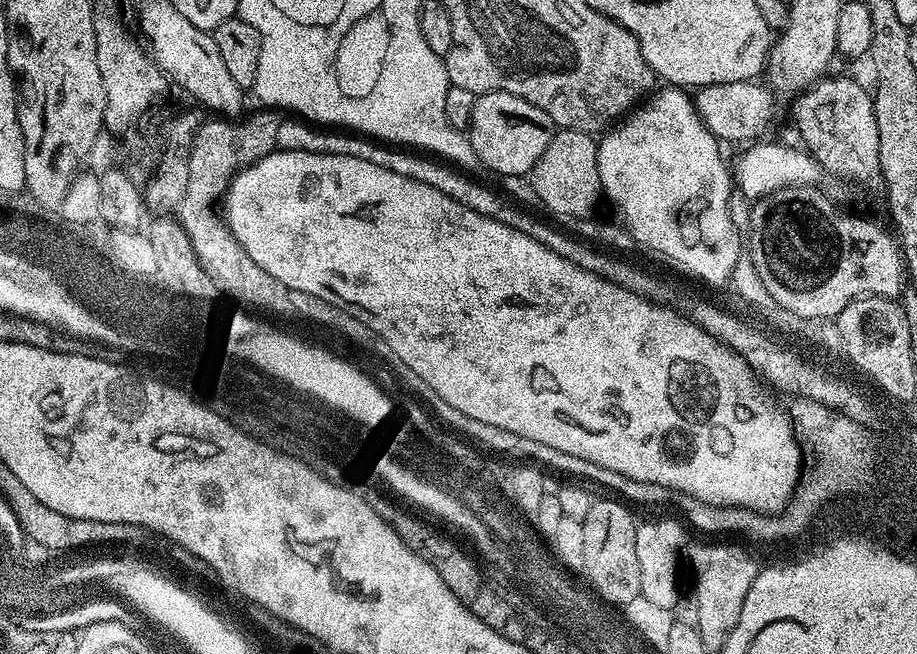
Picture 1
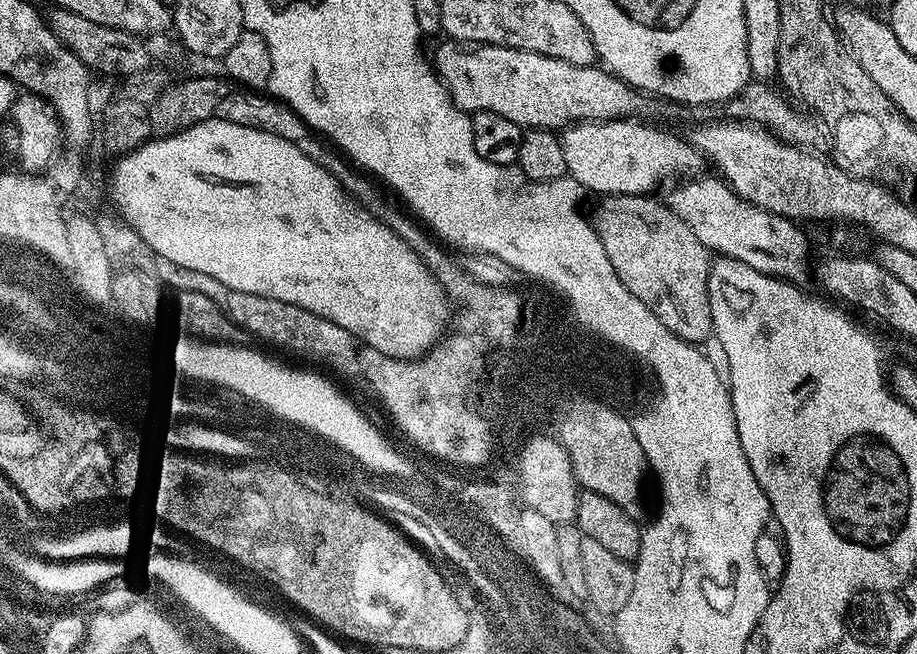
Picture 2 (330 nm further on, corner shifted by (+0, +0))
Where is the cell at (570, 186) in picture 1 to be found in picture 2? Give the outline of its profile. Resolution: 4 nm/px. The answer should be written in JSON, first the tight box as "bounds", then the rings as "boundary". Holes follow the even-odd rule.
{"bounds":[594,194,713,345],"boundary":[[[652,194],[643,196],[604,196],[601,204],[596,208],[594,223],[596,233],[606,246],[606,258],[610,258],[610,266],[622,278],[626,290],[634,294],[680,340],[687,344],[703,345],[703,340],[713,335],[712,315],[710,314],[710,298],[708,297],[708,275],[712,269],[712,260],[706,246],[698,242],[694,230],[674,210],[670,210],[663,199],[655,200]]]}

